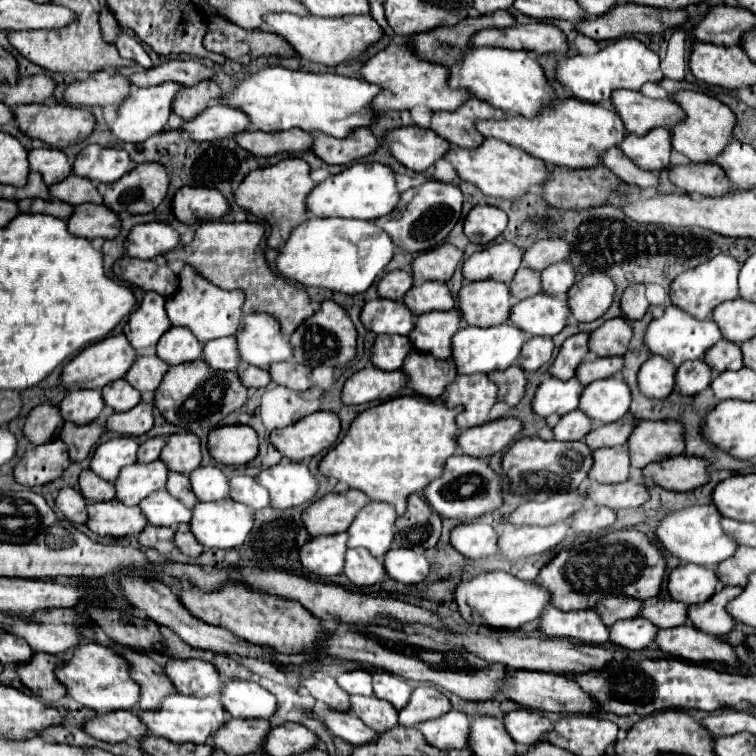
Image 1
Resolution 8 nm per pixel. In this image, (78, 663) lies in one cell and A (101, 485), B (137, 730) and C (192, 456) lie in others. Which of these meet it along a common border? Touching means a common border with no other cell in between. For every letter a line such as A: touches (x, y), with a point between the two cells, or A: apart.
A: apart
B: touches (115, 710)
C: apart

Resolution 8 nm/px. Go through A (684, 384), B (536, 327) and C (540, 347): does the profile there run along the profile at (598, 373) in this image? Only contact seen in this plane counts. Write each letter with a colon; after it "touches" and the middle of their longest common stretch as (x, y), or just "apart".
A: apart
B: apart
C: apart

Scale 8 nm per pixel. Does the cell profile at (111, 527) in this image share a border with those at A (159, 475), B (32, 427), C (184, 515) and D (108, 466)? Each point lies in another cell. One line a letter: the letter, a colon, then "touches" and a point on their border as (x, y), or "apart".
A: touches (125, 504)
B: apart
C: touches (143, 514)
D: apart

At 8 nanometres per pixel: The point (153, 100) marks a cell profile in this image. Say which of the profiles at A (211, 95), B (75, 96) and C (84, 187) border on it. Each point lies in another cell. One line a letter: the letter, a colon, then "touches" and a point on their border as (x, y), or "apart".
A: touches (174, 97)
B: touches (125, 98)
C: apart

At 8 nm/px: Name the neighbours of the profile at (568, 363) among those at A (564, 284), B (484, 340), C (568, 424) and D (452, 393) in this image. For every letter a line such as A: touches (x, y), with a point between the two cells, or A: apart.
A: apart
B: apart
C: apart
D: apart

